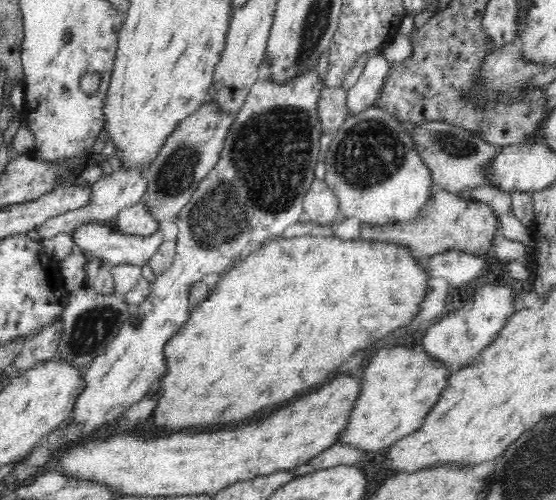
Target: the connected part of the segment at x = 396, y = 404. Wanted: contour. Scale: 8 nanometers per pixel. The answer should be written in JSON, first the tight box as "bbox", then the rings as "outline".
{"bbox":[339,346,451,452],"outline":[[[395,346],[389,350],[379,350],[365,370],[361,396],[357,398],[349,426],[339,441],[367,452],[391,447],[423,426],[425,418],[439,402],[445,388],[448,388],[451,375],[449,364],[424,348]]]}

